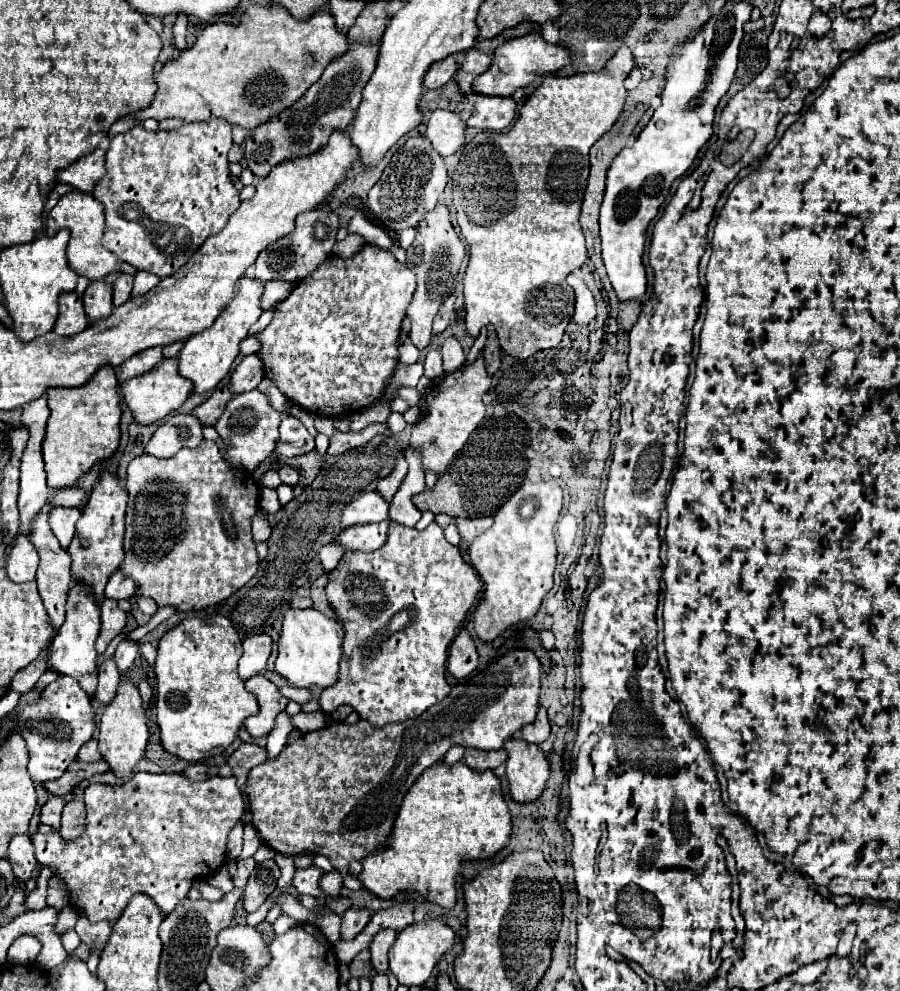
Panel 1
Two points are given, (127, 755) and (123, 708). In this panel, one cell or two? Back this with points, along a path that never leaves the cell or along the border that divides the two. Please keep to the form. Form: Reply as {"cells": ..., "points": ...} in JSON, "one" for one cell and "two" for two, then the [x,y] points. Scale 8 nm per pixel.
{"cells":"one","points":[[128,732]]}

